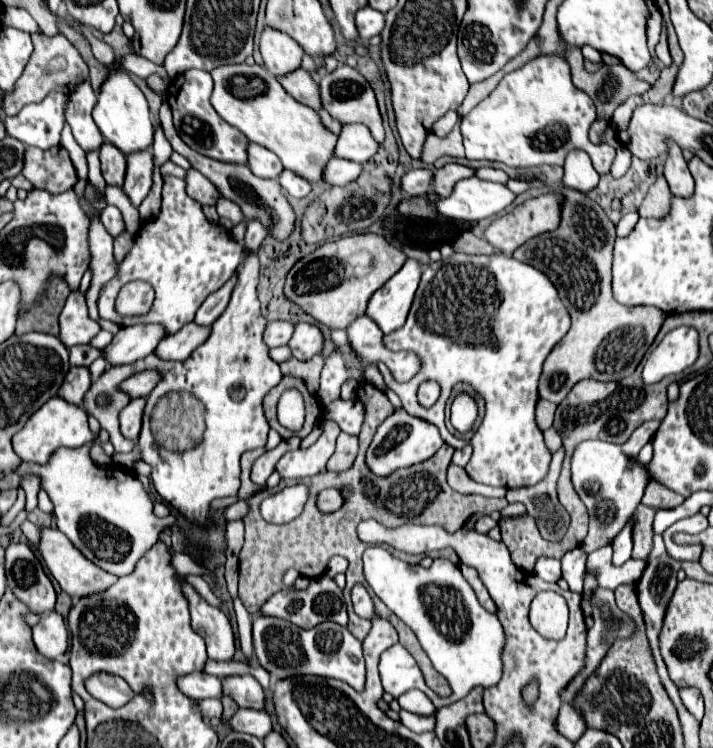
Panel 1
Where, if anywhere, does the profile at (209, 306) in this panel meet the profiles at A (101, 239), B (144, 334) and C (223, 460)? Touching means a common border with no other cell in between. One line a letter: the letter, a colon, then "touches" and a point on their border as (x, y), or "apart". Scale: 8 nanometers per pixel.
A: apart
B: apart
C: touches (229, 299)

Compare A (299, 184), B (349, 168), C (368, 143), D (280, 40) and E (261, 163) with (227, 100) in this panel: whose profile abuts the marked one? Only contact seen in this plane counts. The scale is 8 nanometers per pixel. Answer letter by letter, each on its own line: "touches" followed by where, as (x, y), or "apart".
A: touches (297, 175)
B: touches (324, 167)
C: touches (335, 144)
D: touches (269, 72)
E: touches (270, 150)

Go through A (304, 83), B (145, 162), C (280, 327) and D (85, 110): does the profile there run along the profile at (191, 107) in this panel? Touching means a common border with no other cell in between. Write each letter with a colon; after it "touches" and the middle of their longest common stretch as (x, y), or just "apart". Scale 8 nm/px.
A: apart
B: apart
C: apart
D: apart

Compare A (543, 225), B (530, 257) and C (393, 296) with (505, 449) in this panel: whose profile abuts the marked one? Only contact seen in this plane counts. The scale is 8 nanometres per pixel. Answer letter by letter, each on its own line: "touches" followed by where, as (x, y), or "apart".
A: touches (505, 253)
B: touches (561, 303)
C: touches (411, 302)

